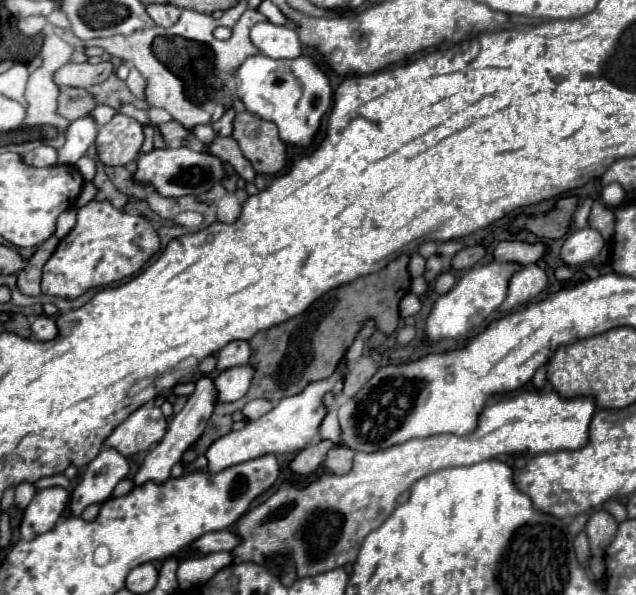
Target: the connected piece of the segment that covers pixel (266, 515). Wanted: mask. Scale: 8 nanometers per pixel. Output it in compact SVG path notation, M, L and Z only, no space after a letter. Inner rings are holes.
M519 391L513 397L503 397L491 401L479 417L479 427L463 437L457 435L433 435L425 439L409 439L401 445L393 445L383 451L363 453L359 451L353 459L353 469L347 475L321 475L317 481L307 487L299 487L295 483L283 483L277 493L273 493L267 501L251 509L241 517L237 533L241 535L241 545L235 547L235 563L253 561L263 565L267 557L289 553L291 561L297 567L297 577L319 575L331 571L335 567L345 567L355 561L355 551L359 553L363 539L367 533L379 529L383 521L391 515L391 509L397 505L397 497L411 489L419 477L427 473L435 473L435 469L447 469L451 465L475 465L485 461L487 457L497 457L503 453L553 453L559 449L579 449L587 443L587 427L593 417L595 403L591 397L575 397L561 399L555 391Z

